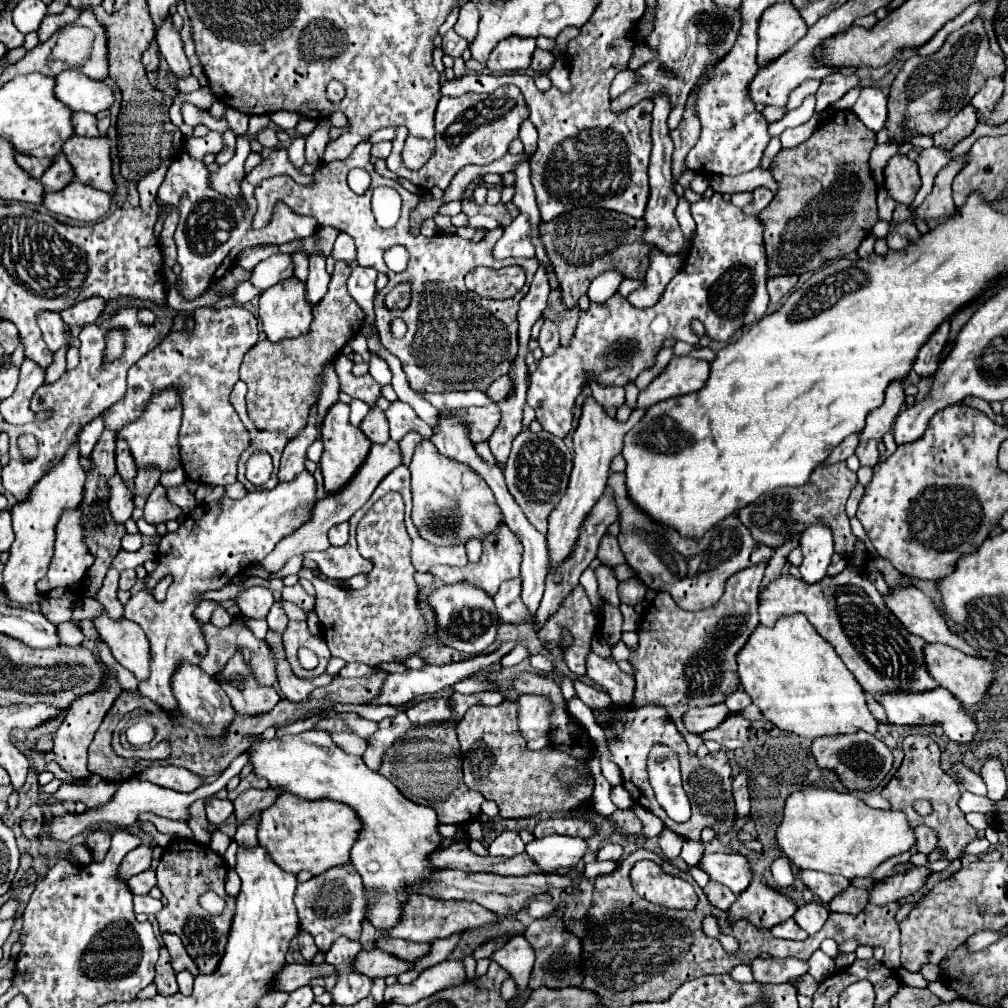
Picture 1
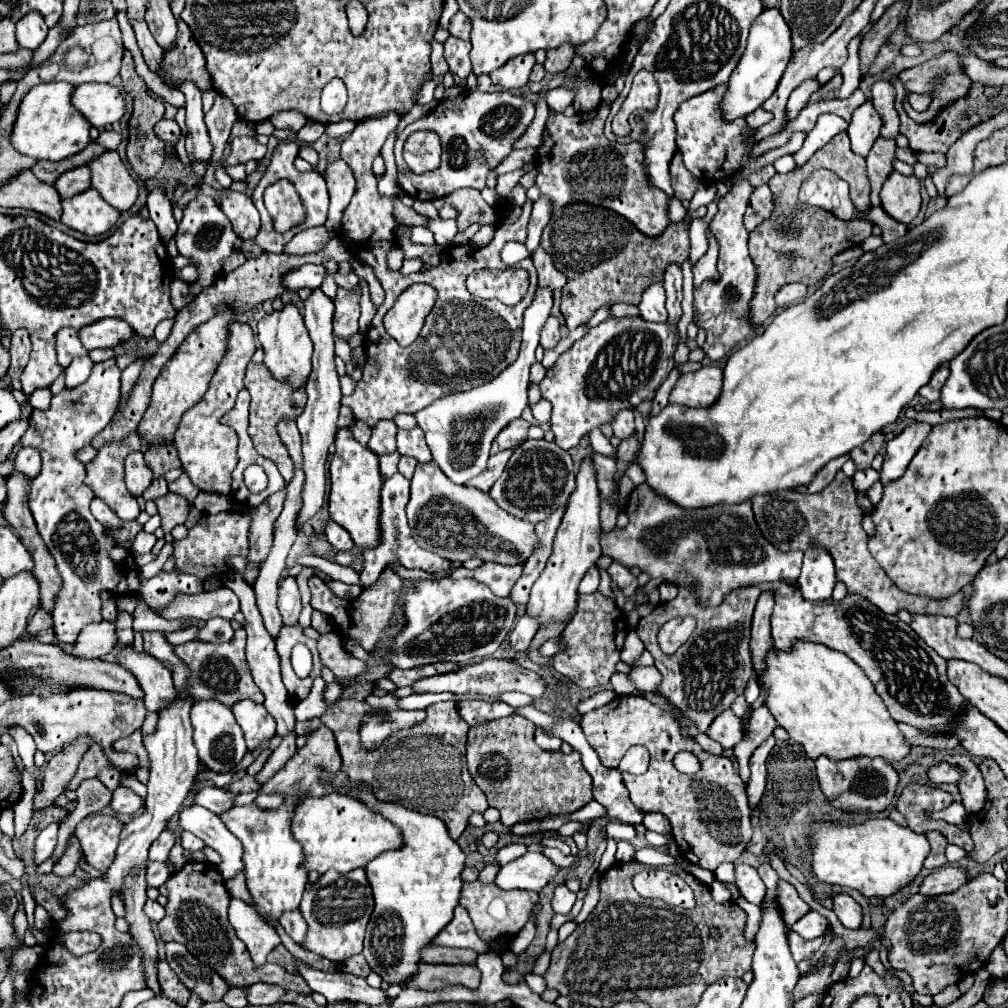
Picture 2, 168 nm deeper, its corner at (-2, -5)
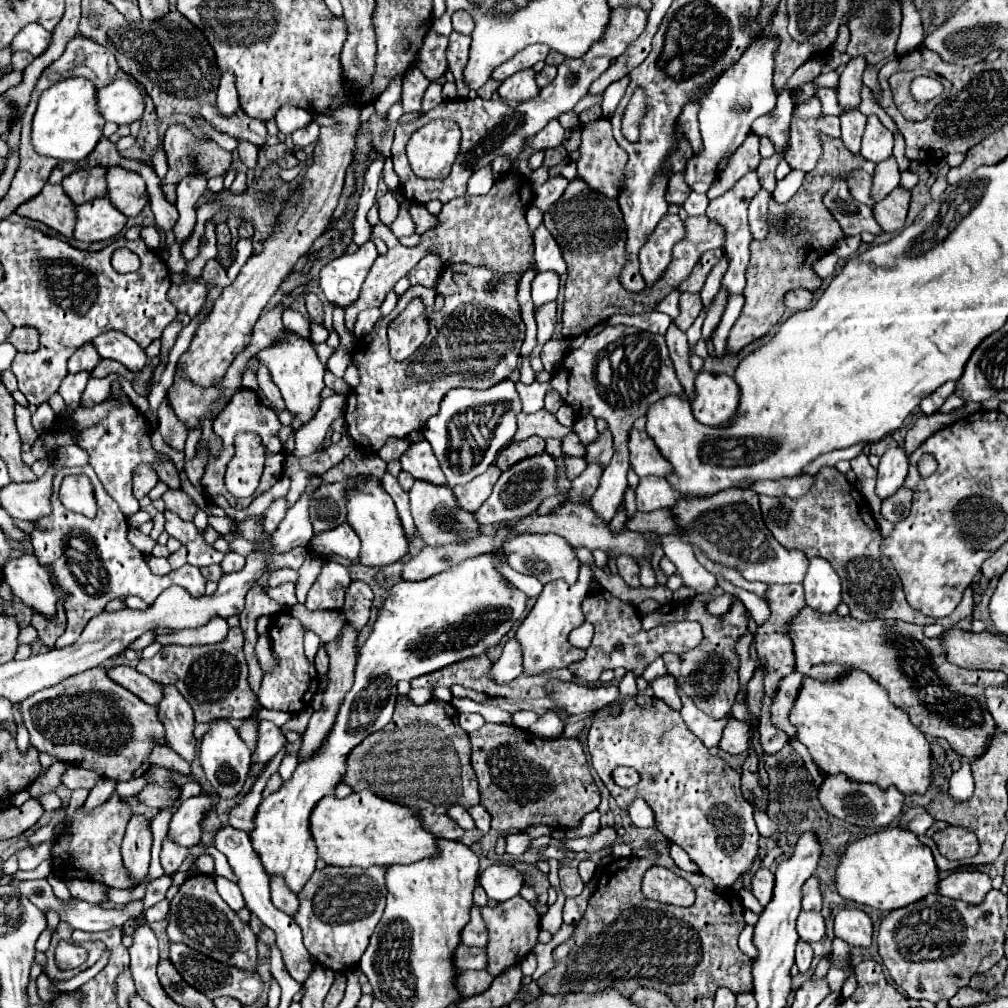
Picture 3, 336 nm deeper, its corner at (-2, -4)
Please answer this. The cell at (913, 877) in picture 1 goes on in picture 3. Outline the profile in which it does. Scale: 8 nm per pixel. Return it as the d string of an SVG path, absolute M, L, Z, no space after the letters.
M956 870L940 880L940 894L970 904L980 904L990 890L992 880L978 870Z

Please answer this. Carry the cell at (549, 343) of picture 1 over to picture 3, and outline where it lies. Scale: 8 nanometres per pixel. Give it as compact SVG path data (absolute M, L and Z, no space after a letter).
M548 302L536 308L534 318L538 322L538 344L542 346L552 338L552 332L556 328L556 302Z

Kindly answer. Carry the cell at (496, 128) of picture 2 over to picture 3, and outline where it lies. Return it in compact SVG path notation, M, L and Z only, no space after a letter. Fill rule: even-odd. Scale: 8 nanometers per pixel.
M628 6L628 8L616 8L612 10L612 18L610 18L610 26L604 34L604 38L600 42L596 42L588 54L584 54L582 58L566 58L560 66L558 66L558 76L556 80L542 88L540 96L536 96L534 100L528 100L528 102L522 102L518 104L516 108L512 106L506 106L498 100L482 100L482 98L476 98L476 100L446 100L442 102L440 106L432 108L428 114L416 118L414 122L408 122L408 124L398 124L396 128L396 136L394 136L394 144L392 144L392 160L394 160L394 170L400 178L400 192L410 200L410 202L418 202L418 204L424 204L428 200L440 200L442 204L450 202L452 198L458 198L458 196L464 196L466 194L466 184L468 184L468 178L482 166L490 164L496 156L510 156L510 160L514 162L524 146L524 140L534 136L538 130L542 130L550 120L558 118L560 114L568 112L574 108L574 104L578 100L582 100L592 84L592 80L596 80L598 76L602 76L606 72L606 68L610 66L610 62L614 58L618 58L632 40L636 40L636 36L642 34L646 26L646 12L642 8L636 8L636 6ZM434 118L450 118L454 122L460 124L462 128L462 148L460 148L460 154L456 158L456 164L450 172L448 178L444 180L424 180L424 178L418 178L408 162L400 162L400 160L406 160L406 152L404 152L404 146L406 142L410 140L410 136L422 128L424 124L434 120Z

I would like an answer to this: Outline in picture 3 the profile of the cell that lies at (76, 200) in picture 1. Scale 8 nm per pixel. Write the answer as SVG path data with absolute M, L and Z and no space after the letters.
M104 196L92 202L86 202L76 208L78 222L74 230L74 238L82 242L98 242L118 236L128 218Z

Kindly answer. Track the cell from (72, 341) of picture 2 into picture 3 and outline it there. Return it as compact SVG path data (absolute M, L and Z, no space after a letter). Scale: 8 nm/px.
M84 344L80 350L74 352L74 356L68 360L68 370L70 374L78 374L78 372L92 372L98 362L102 362L100 354L96 352L96 348L92 344Z

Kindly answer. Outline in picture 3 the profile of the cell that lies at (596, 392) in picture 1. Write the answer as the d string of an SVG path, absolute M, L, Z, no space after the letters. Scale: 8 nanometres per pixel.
M632 428L628 446L632 468L640 478L644 476L666 478L668 472L672 472L672 466L668 464L668 460L664 460L664 456L660 456L660 450L646 432L638 432L636 428Z

